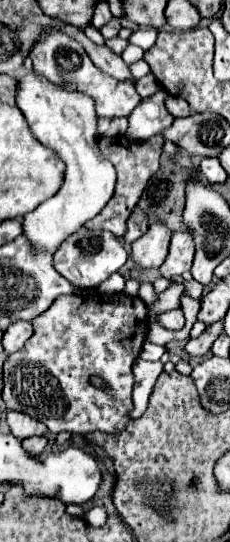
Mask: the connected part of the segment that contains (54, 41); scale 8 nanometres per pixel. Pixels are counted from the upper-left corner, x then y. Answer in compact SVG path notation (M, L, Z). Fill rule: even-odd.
M58 28L42 30L40 38L34 42L30 50L30 58L34 62L34 70L42 72L42 76L46 76L48 80L54 80L54 84L66 84L66 88L78 88L80 92L86 92L88 96L92 96L96 100L96 112L100 118L130 116L130 112L142 100L134 90L132 82L118 82L112 76L106 76L102 70L98 70L92 64L82 44L76 42L72 36L60 32Z

